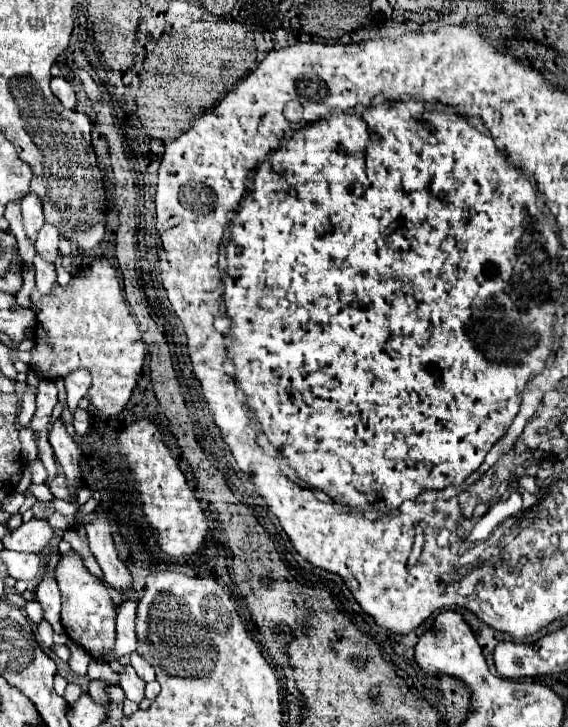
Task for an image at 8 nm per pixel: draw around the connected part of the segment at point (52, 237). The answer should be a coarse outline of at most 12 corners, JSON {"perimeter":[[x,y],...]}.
{"perimeter":[[45,224],[35,250],[55,266],[59,258],[59,232]]}

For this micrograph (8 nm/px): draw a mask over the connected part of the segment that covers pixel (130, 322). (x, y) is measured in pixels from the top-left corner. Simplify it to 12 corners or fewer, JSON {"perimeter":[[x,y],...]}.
{"perimeter":[[81,270],[39,308],[31,368],[93,376],[91,404],[119,414],[145,344],[117,270]]}

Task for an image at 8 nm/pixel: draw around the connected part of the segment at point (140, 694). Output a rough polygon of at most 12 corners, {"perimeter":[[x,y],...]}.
{"perimeter":[[131,664],[121,672],[127,700],[139,704],[145,698],[145,682]]}

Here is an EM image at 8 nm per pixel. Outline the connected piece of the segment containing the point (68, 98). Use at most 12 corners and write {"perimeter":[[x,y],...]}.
{"perimeter":[[63,76],[51,80],[51,90],[65,108],[77,104],[73,86]]}

